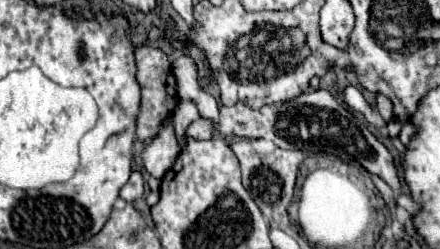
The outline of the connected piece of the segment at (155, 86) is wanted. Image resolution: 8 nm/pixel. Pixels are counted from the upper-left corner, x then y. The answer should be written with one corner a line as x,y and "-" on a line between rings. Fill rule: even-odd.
138,46
134,50
134,62
136,62
136,80
140,84
142,100
140,100
140,114
136,122
136,134
142,142
148,142
162,126
162,122
174,112
178,96
176,96
176,82
170,68
168,56
160,48
152,46

